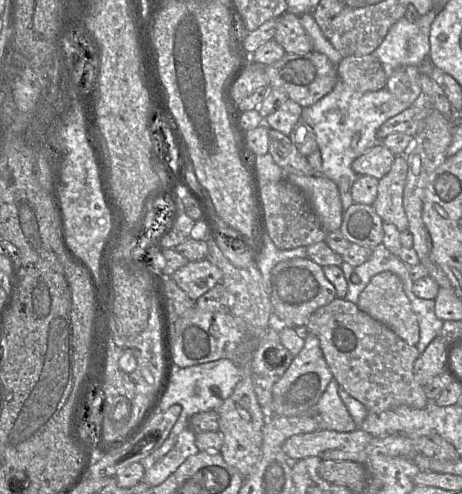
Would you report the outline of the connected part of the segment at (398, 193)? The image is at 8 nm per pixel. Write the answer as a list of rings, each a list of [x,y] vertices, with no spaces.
[[[396,156],[390,171],[379,180],[373,209],[383,222],[395,225],[400,232],[408,231],[408,218],[403,206],[408,163],[405,156]]]

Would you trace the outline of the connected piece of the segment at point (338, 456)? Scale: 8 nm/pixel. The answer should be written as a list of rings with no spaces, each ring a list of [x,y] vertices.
[[[320,428],[289,437],[282,449],[287,457],[295,460],[316,456],[322,460],[353,461],[364,465],[366,448],[372,439],[371,434],[360,428],[352,432]]]

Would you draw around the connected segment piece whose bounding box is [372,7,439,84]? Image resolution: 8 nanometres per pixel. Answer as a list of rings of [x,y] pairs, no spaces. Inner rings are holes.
[[[434,7],[417,20],[409,20],[402,17],[388,31],[380,46],[373,52],[383,65],[386,73],[386,84],[388,77],[393,71],[408,65],[420,66],[430,55],[430,28],[435,16],[439,11]]]

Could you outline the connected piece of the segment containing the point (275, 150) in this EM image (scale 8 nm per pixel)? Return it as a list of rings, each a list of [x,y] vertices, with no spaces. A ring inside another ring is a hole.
[[[269,130],[269,153],[275,163],[285,173],[297,175],[316,175],[307,157],[303,156],[292,143],[289,136],[275,130]]]

